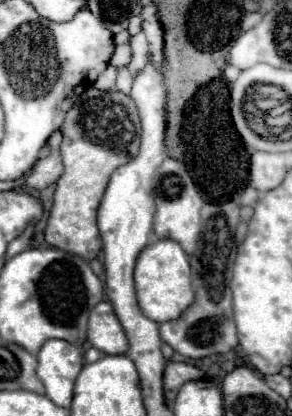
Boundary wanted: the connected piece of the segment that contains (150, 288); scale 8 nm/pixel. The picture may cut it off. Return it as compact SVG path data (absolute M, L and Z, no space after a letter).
M157 240L155 244L149 244L137 258L135 290L141 312L153 322L169 322L181 316L181 312L193 302L191 268L183 248L173 240Z

